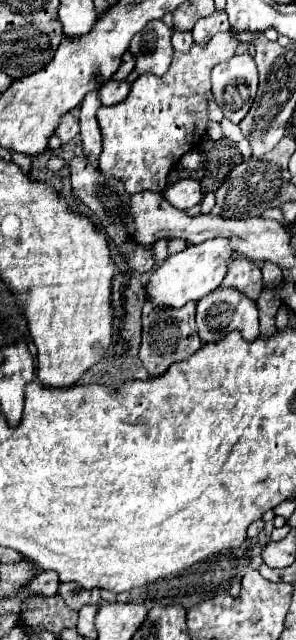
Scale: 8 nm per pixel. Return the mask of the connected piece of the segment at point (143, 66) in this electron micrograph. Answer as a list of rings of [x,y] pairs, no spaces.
[[[154,20],[148,26],[144,26],[142,32],[138,32],[132,38],[130,52],[136,56],[136,68],[128,76],[132,82],[140,72],[150,72],[156,76],[162,76],[170,62],[172,62],[172,44],[170,44],[172,28],[166,26],[162,20]]]

